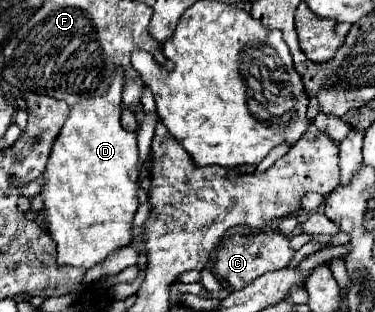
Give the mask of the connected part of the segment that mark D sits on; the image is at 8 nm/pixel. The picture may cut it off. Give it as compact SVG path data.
M117 70L109 82L109 90L103 96L77 102L61 128L61 134L55 138L49 162L41 174L43 190L43 214L51 238L57 244L57 264L81 266L89 270L91 266L103 262L113 250L127 246L131 242L131 220L139 206L137 202L137 135L125 130L119 122L121 116L121 88L123 74Z

